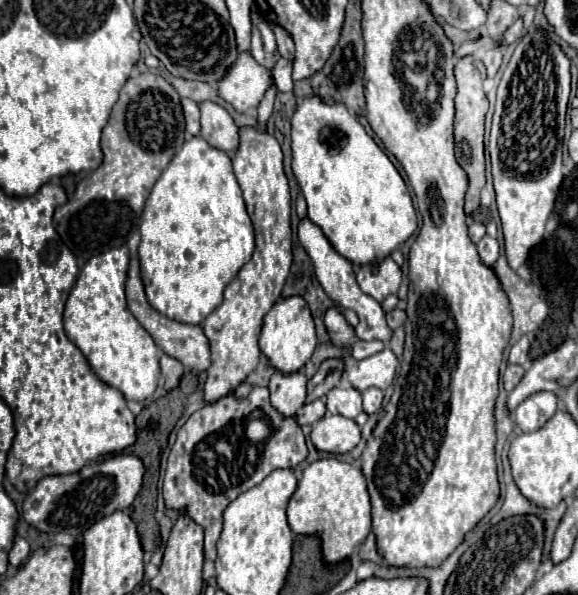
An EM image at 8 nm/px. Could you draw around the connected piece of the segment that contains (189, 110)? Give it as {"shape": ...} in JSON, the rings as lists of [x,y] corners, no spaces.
{"shape":[[[182,99],[182,109],[186,117],[186,131],[190,135],[200,135],[200,109],[192,99]]]}

